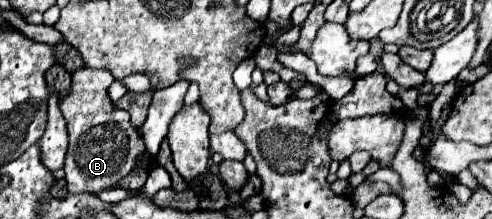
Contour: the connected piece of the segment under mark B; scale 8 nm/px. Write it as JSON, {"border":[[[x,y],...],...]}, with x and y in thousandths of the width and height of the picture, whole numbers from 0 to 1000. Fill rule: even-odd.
{"border":[[[159,311],[159,320],[146,329],[146,384],[142,384],[138,429],[122,447],[122,502],[134,539],[138,612],[142,612],[142,667],[138,667],[138,703],[134,703],[130,785],[134,785],[138,877],[146,877],[146,886],[220,868],[220,858],[236,849],[256,795],[264,795],[272,776],[272,749],[276,749],[280,712],[293,712],[297,731],[305,721],[305,703],[293,676],[293,648],[289,648],[285,612],[276,594],[268,594],[268,575],[264,575],[260,511],[240,502],[228,475],[228,457],[220,447],[215,411],[228,374],[232,374],[232,356],[228,356],[228,338],[220,338],[220,320]]]}

